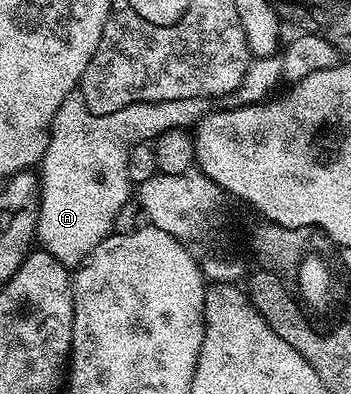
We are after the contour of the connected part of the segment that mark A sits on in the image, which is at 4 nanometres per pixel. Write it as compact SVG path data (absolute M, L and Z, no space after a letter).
M79 92L71 93L67 96L67 100L63 100L63 104L59 108L59 112L55 112L55 120L53 121L53 132L49 136L47 144L47 152L42 156L39 163L39 177L41 179L41 207L39 208L39 220L37 221L36 241L39 243L40 249L46 250L51 256L55 256L55 260L59 260L66 268L76 268L88 256L97 245L102 242L109 234L114 233L117 217L121 214L121 209L129 202L129 189L131 183L129 181L129 173L127 172L127 164L129 163L129 153L133 151L133 147L140 142L149 142L155 140L163 132L168 130L179 130L182 128L196 127L197 123L210 113L211 102L208 98L188 98L187 100L163 100L162 102L140 102L139 104L127 104L127 108L119 108L119 112L111 112L110 114L92 114L87 108L87 104L83 100L83 96Z

